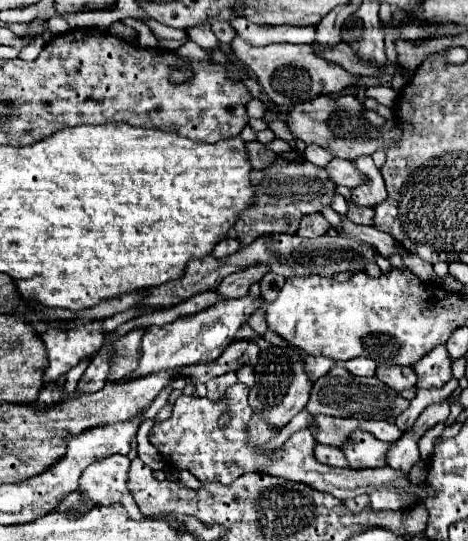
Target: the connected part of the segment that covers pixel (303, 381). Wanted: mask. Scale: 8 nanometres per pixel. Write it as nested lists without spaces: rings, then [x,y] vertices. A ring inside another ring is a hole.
[[[270,346],[268,350],[262,350],[260,360],[254,366],[254,376],[256,376],[256,384],[250,390],[248,402],[256,414],[258,412],[264,414],[264,418],[272,426],[276,426],[278,430],[282,426],[286,426],[308,404],[312,380],[304,370],[304,356],[298,348],[294,348],[294,346],[288,346],[288,348]]]

